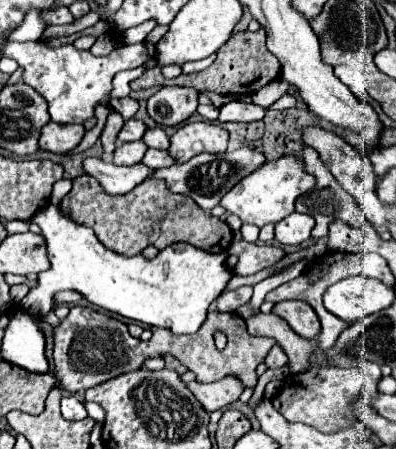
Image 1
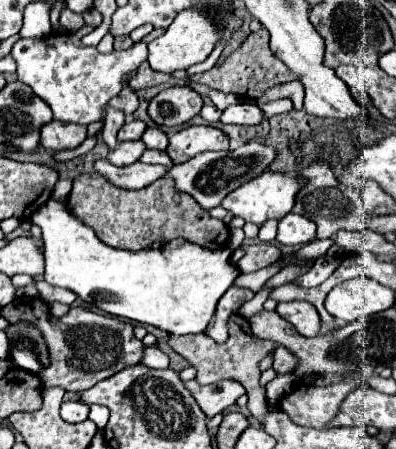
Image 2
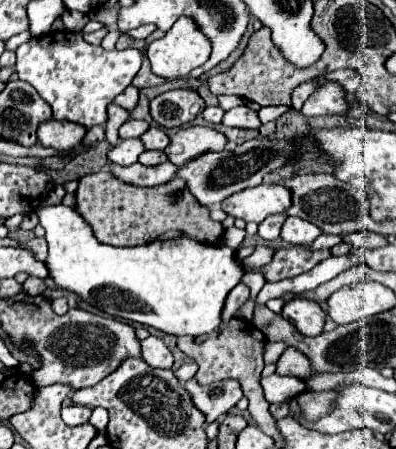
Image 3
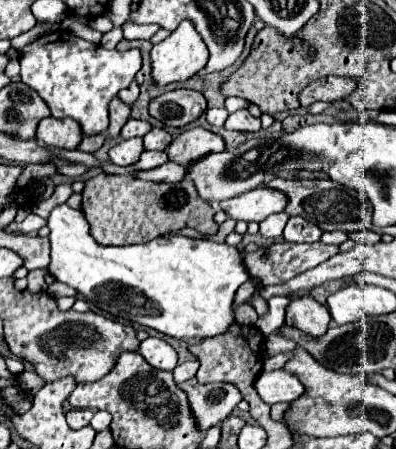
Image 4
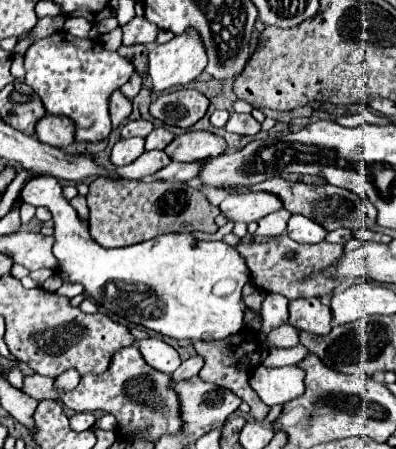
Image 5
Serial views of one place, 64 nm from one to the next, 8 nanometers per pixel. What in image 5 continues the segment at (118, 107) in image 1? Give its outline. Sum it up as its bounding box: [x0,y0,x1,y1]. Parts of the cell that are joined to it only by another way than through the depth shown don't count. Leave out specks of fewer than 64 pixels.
[120,74,142,100]

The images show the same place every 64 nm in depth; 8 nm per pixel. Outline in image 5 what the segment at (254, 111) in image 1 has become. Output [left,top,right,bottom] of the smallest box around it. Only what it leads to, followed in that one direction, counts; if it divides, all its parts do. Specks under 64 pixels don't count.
[226,114,260,136]

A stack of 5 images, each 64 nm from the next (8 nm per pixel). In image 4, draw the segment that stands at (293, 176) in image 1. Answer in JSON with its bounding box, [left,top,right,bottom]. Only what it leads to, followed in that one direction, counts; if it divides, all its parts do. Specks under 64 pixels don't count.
[220,188,288,222]

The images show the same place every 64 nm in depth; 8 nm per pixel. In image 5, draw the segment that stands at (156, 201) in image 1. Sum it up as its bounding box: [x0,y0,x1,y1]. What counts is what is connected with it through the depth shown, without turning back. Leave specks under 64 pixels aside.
[88,178,220,248]

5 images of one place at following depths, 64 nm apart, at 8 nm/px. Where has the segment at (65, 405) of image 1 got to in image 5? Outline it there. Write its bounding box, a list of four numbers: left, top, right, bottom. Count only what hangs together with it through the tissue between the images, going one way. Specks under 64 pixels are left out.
[70,412,96,432]

